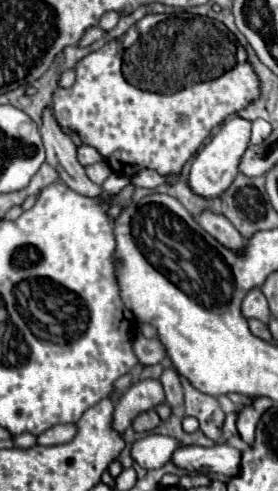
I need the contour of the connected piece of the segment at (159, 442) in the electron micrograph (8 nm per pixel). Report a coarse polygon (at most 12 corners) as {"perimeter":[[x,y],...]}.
{"perimeter":[[148,434],[132,444],[132,458],[146,470],[172,460],[180,442]]}

